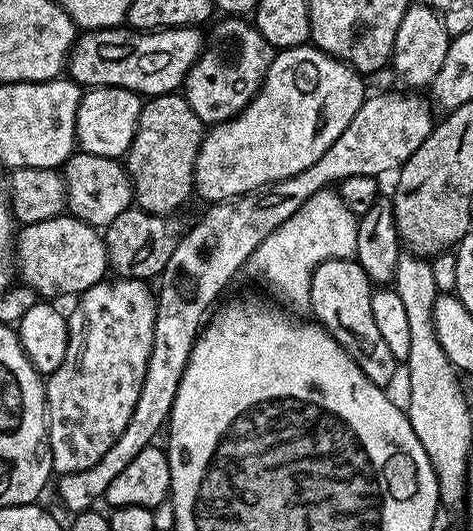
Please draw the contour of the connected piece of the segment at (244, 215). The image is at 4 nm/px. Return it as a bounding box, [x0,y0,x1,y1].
[55,93,433,514]

